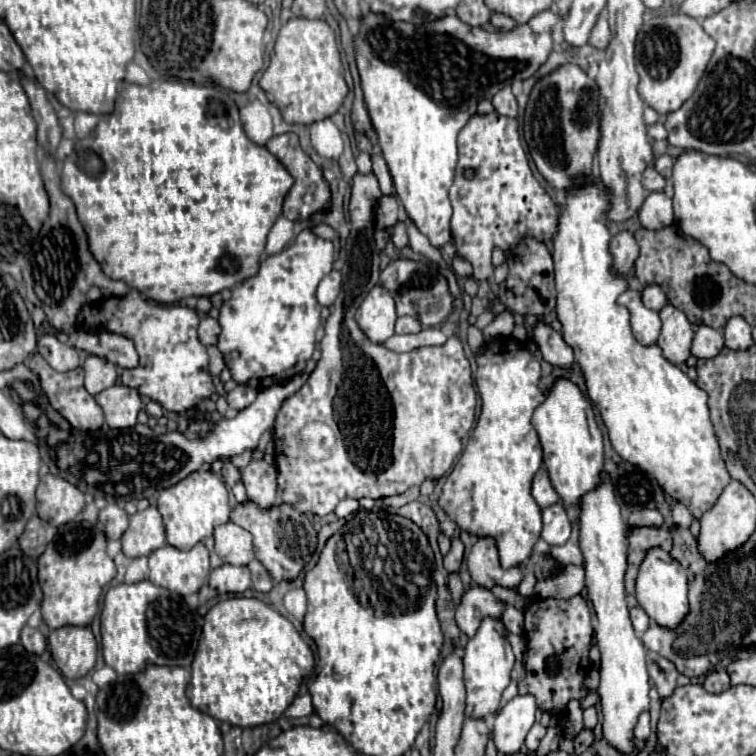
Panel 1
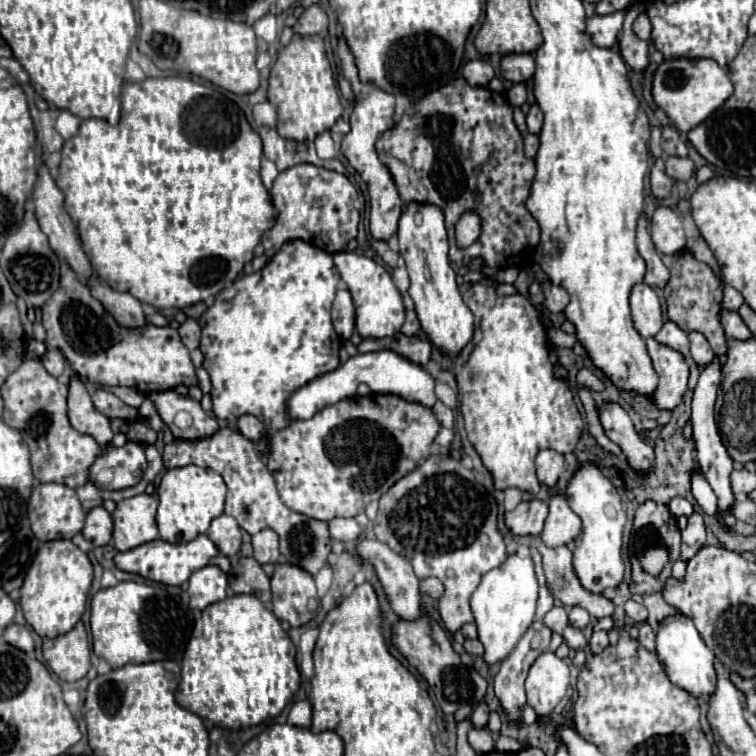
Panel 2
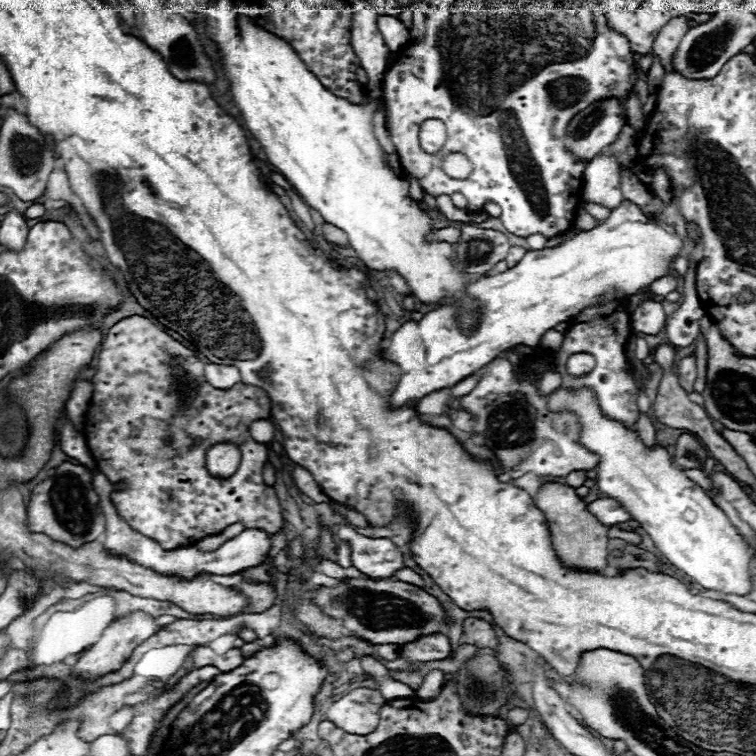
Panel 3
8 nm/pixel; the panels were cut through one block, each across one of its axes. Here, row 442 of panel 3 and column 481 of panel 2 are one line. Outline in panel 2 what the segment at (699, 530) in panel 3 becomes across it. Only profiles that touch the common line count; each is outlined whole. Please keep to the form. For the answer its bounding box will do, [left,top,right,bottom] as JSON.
[470,554,538,664]

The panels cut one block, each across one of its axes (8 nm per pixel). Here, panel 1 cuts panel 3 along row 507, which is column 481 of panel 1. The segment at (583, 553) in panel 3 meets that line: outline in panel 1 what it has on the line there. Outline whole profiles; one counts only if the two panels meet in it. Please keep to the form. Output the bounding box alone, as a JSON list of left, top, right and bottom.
[468,536,524,588]

